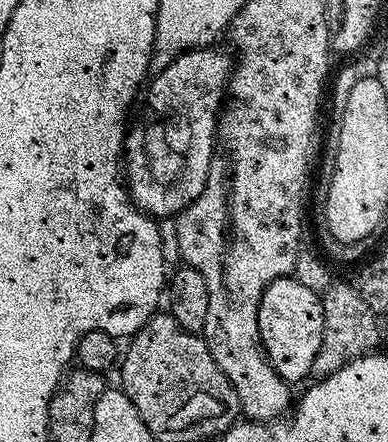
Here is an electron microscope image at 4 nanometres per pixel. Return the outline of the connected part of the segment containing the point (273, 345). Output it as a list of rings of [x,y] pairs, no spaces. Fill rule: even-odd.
[[[295,276],[283,277],[266,287],[258,307],[258,331],[264,354],[283,381],[295,383],[312,373],[314,355],[322,347],[323,326],[322,297],[317,290],[306,287]]]

